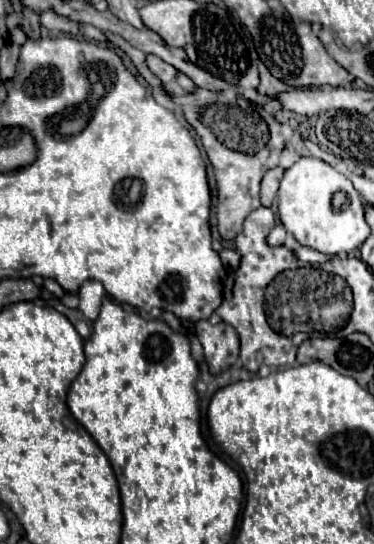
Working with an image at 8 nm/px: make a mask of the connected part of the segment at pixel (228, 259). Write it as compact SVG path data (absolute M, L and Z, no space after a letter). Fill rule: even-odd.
M226 248L226 250L220 252L220 258L222 258L222 264L224 264L228 270L236 270L242 256L240 256L236 250L228 250L228 248Z

